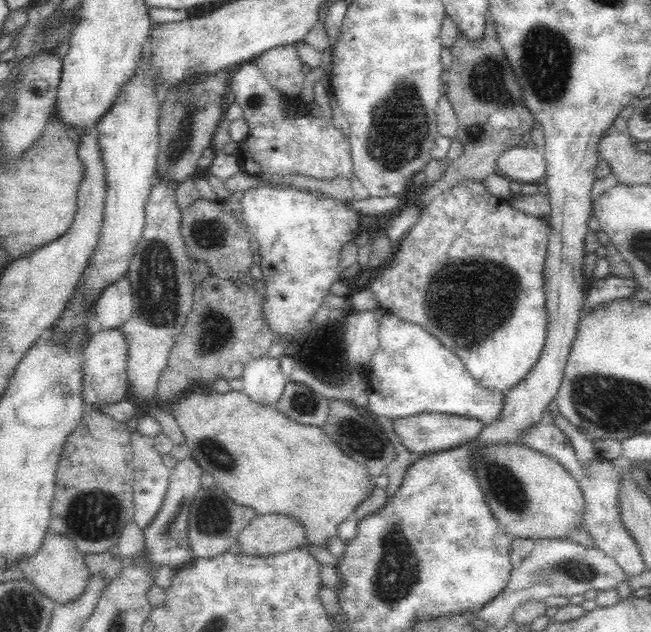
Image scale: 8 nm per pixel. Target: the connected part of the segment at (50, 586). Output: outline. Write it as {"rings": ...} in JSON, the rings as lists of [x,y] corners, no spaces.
{"rings":[[[48,530],[38,552],[32,559],[21,562],[25,579],[33,584],[44,596],[51,598],[55,604],[66,604],[78,600],[88,584],[91,572],[86,567],[84,555],[78,550],[75,542],[64,534]]]}

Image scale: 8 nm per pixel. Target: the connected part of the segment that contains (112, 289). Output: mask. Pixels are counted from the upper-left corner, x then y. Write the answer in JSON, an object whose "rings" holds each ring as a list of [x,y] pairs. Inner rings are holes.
{"rings":[[[128,274],[108,286],[95,307],[96,327],[114,330],[122,327],[133,314],[133,291]]]}

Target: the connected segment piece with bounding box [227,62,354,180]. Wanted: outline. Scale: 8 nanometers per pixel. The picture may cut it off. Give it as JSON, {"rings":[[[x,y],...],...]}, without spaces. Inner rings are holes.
{"rings":[[[254,62],[233,68],[227,87],[242,107],[243,119],[248,125],[248,134],[238,142],[235,153],[240,170],[244,173],[252,177],[300,174],[316,179],[333,179],[344,175],[348,180],[354,174],[348,137],[333,125],[333,121],[307,113],[306,103],[293,108],[289,102],[292,96],[288,97],[272,88]]]}

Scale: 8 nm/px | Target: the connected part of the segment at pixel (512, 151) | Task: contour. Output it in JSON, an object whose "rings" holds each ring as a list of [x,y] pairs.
{"rings":[[[512,147],[502,152],[496,160],[496,173],[502,173],[510,180],[521,183],[536,183],[544,181],[546,159],[540,148]]]}

